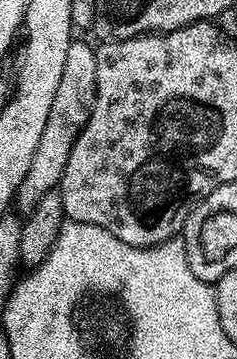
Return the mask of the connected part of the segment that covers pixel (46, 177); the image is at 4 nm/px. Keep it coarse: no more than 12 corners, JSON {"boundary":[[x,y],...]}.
{"boundary":[[71,41],[40,144],[16,195],[61,187],[96,100],[93,45]]}

